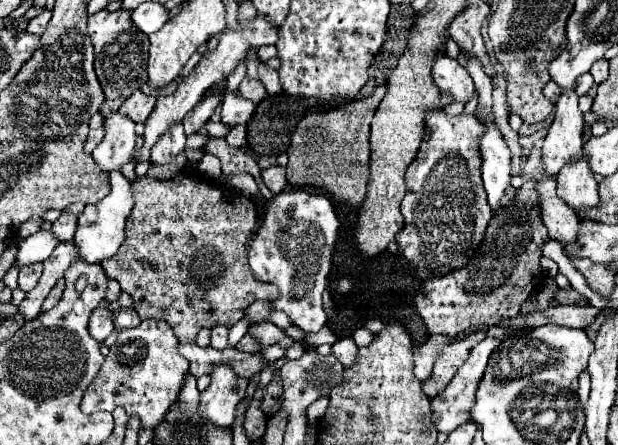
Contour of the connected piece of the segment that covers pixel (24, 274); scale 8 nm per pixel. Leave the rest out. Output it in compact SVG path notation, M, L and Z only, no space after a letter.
M35 263L35 265L27 265L19 271L19 289L23 291L31 291L31 287L35 287L35 283L39 281L43 273L43 265Z

